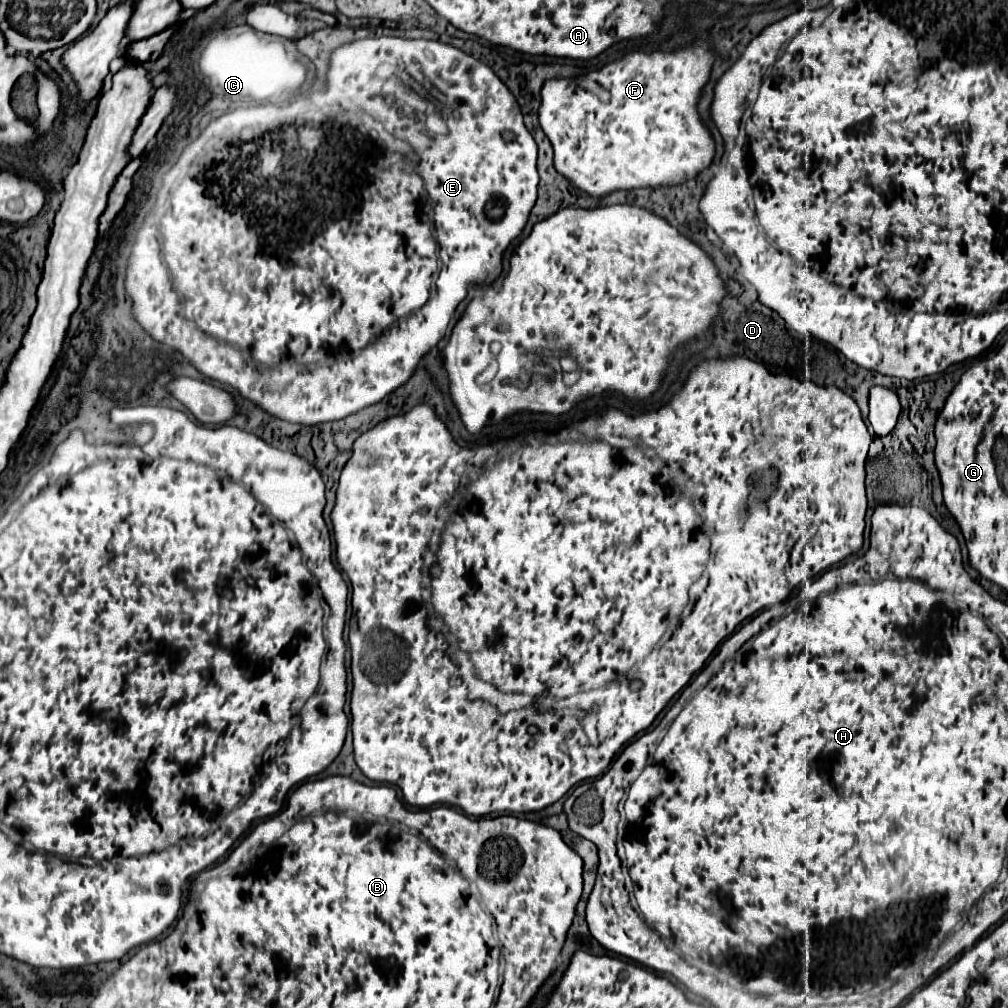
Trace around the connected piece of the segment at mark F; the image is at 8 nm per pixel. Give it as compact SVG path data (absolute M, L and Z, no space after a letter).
M702 40L670 54L630 52L622 60L616 60L598 72L578 76L576 80L560 78L544 82L538 114L540 126L554 146L554 166L560 174L568 176L574 186L592 196L606 196L614 190L642 186L670 186L694 178L700 170L710 166L714 158L714 140L696 112L696 102L702 86L710 78L712 62L712 48Z

